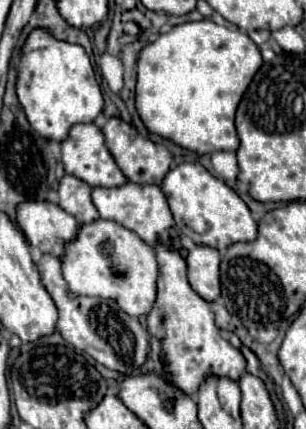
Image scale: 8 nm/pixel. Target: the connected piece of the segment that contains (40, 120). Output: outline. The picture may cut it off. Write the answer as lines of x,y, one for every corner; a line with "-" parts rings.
44,27
32,29
26,37
18,61
16,93
32,129
54,141
64,141
74,123
92,123
104,109
102,91
84,47
60,41

